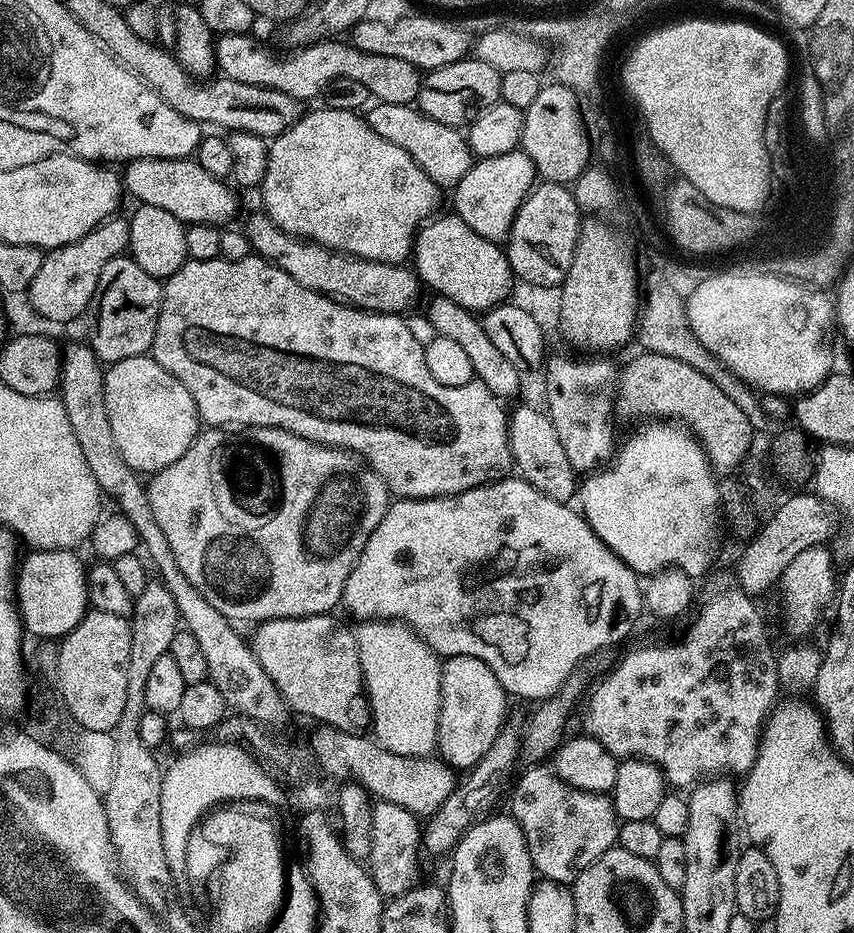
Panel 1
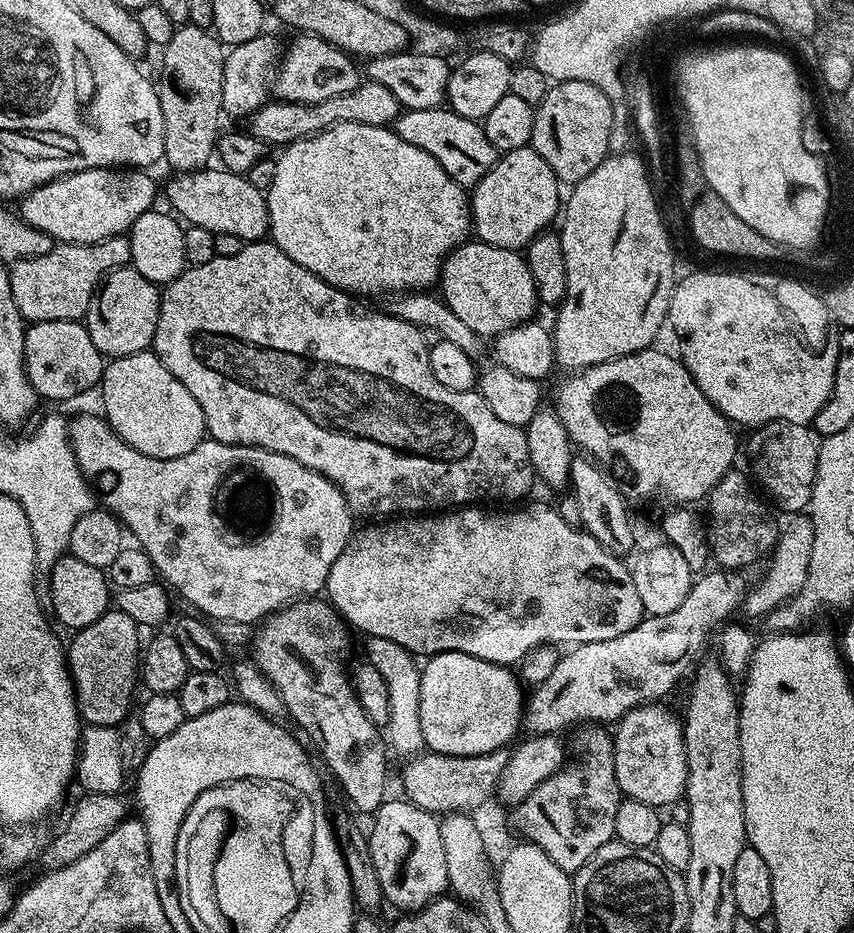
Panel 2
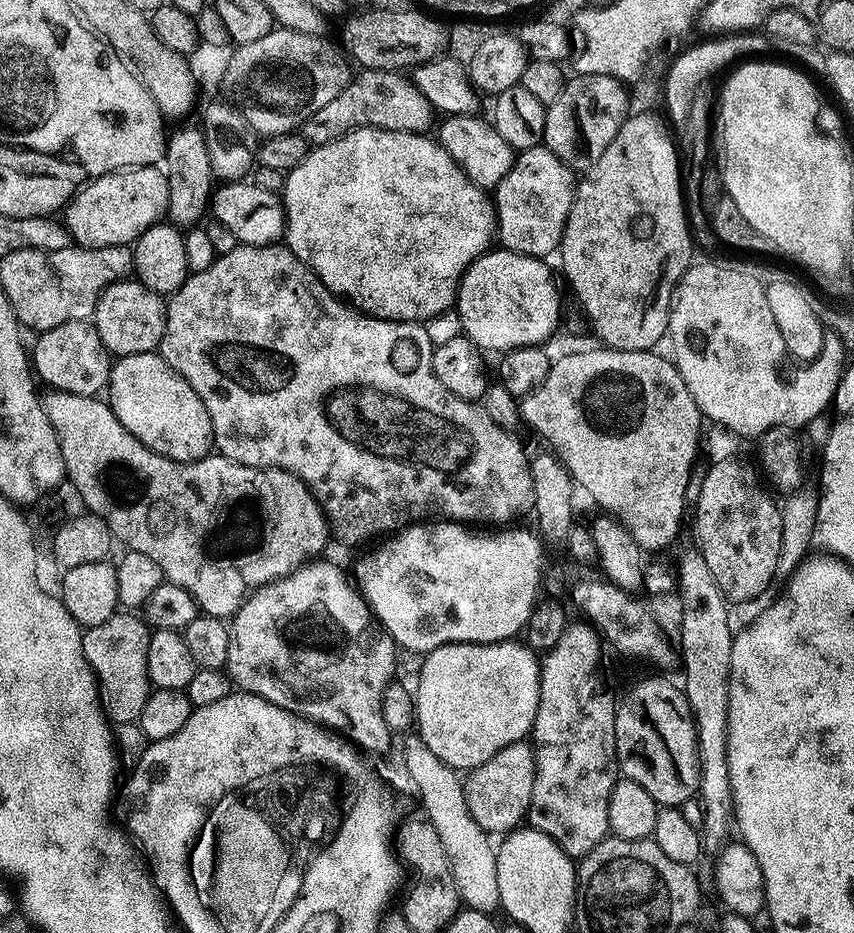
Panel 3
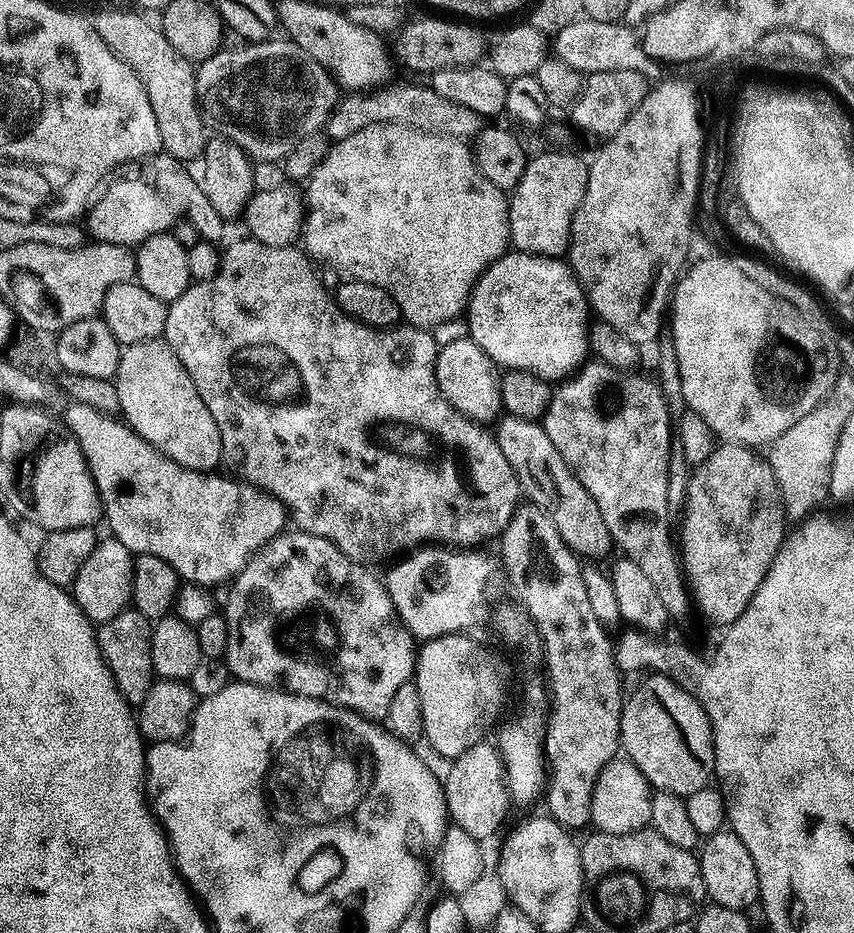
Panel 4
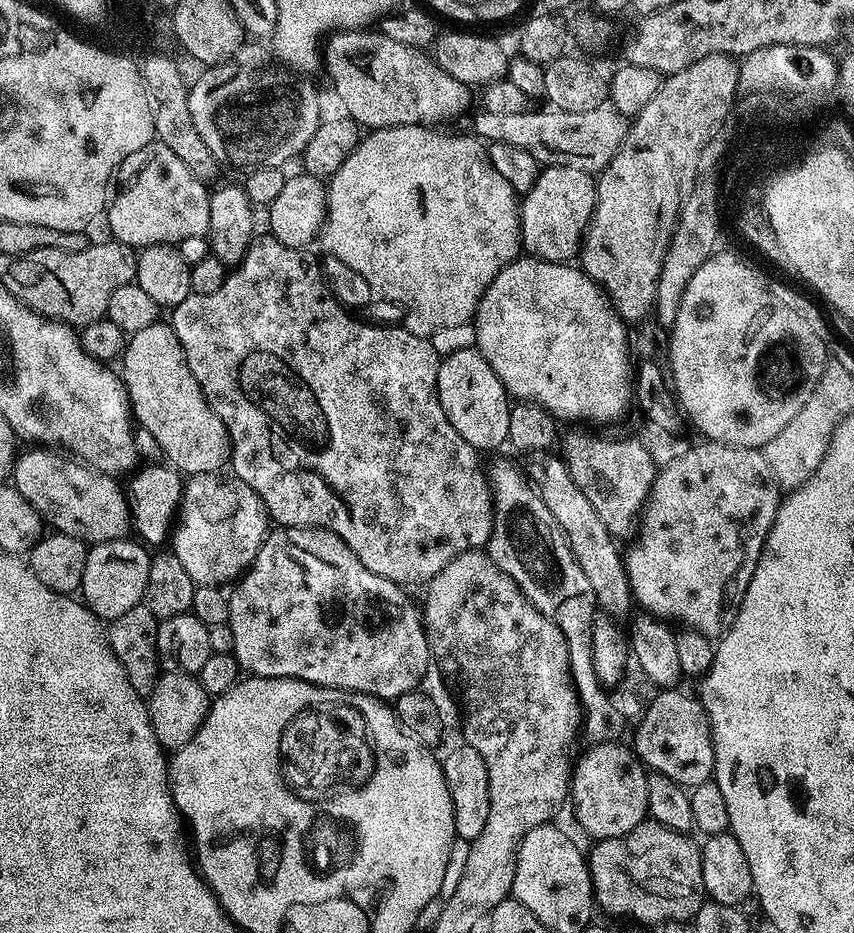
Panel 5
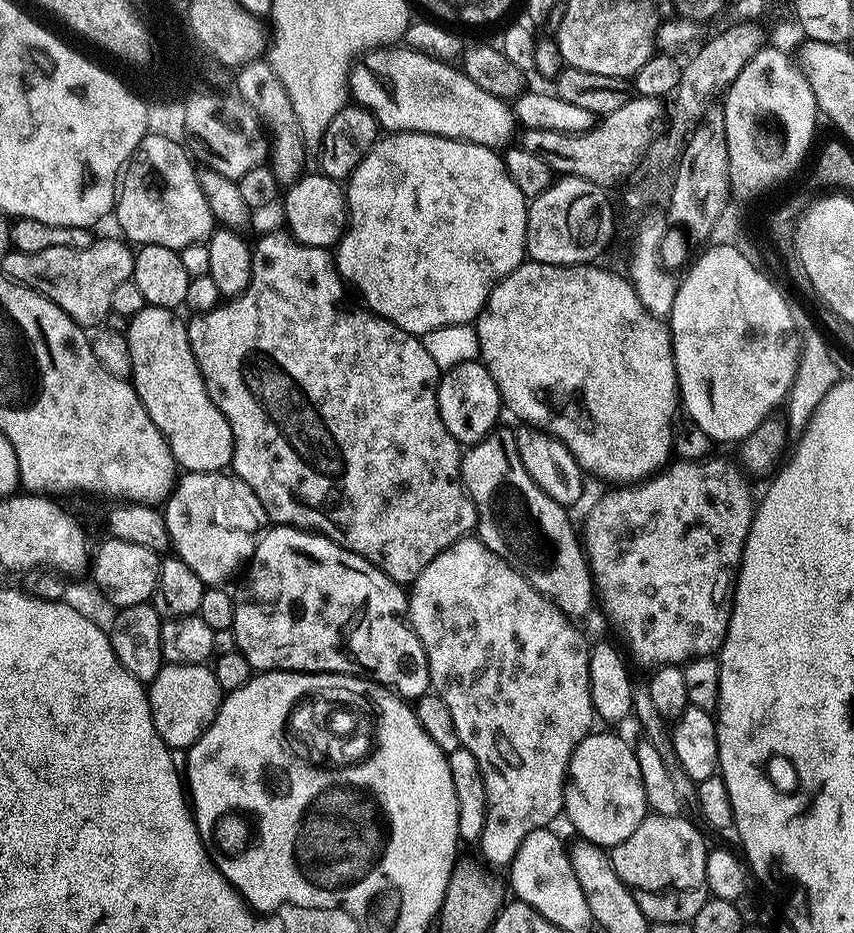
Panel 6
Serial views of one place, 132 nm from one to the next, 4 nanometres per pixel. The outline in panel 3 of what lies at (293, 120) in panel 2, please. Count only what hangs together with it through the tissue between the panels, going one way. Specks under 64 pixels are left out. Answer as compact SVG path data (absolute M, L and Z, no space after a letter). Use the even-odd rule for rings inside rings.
M366 68L357 73L357 76L355 73L349 79L348 85L342 90L342 94L338 94L338 98L326 102L322 110L310 114L308 121L302 125L302 135L307 138L309 145L329 144L356 128L381 128L421 134L433 131L438 120L437 111L432 107L430 98L426 98L426 94L422 94L422 90L418 90L416 83L403 71Z

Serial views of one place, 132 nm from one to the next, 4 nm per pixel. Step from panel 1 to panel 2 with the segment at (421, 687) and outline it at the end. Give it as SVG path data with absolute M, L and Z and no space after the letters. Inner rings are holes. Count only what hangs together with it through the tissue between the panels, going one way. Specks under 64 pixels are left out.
M370 636L363 642L365 650L368 651L367 663L372 664L374 670L378 670L378 674L382 674L382 682L386 682L386 690L390 690L390 722L386 729L387 743L393 753L395 753L394 751L401 752L404 758L411 758L424 748L419 702L421 669L412 661L415 660L413 653L390 642L390 638Z

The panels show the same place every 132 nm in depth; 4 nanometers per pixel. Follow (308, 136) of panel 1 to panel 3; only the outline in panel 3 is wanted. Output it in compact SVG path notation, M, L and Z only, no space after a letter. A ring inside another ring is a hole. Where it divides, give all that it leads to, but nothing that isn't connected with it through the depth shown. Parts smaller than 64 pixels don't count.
M356 128L329 144L317 144L308 156L284 177L284 215L286 217L286 246L303 260L318 279L335 296L343 298L359 311L376 316L380 320L411 320L427 322L438 314L449 311L455 305L460 289L460 279L479 256L493 247L496 230L496 206L493 197L478 187L454 162L447 150L431 135L418 132L395 132L381 128Z

